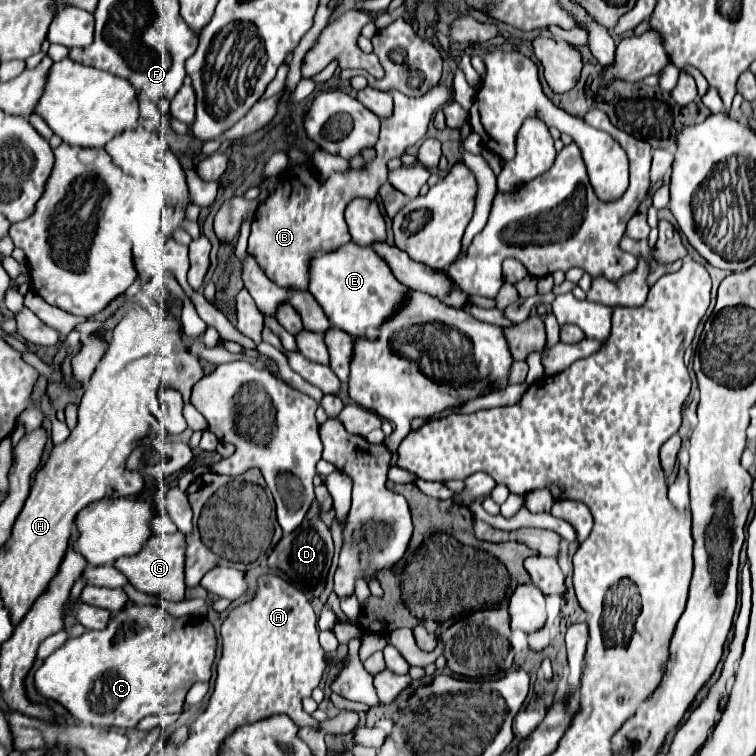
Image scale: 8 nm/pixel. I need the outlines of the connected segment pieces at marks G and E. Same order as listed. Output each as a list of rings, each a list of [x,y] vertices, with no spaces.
[[[176,532],[176,534],[160,534],[152,536],[146,542],[146,548],[138,552],[138,556],[128,556],[118,560],[116,568],[124,572],[128,582],[136,586],[140,592],[162,596],[164,600],[170,602],[182,602],[186,584],[184,584],[184,560],[186,560],[186,538]]]
[[[348,242],[346,248],[338,248],[338,252],[314,258],[314,264],[310,264],[310,292],[334,328],[354,338],[376,340],[382,324],[402,310],[410,288],[396,280],[386,260],[372,248],[358,248],[358,244]]]

